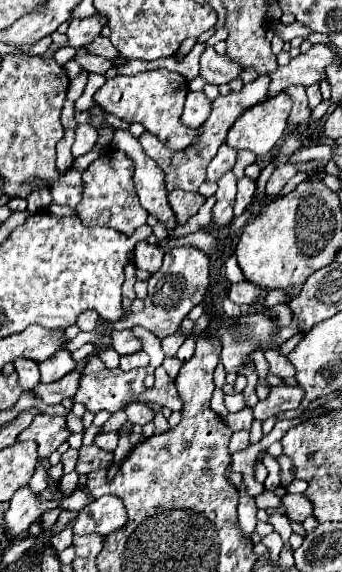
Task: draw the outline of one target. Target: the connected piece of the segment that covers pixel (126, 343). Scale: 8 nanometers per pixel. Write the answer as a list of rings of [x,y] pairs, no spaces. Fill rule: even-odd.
[[[127,329],[127,331],[113,331],[113,349],[119,355],[131,355],[141,351],[141,341]]]

